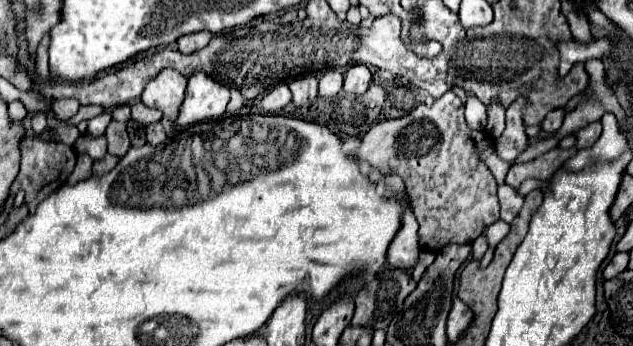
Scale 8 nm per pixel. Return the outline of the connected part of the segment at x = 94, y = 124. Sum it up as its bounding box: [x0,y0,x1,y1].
[86,111,112,137]

